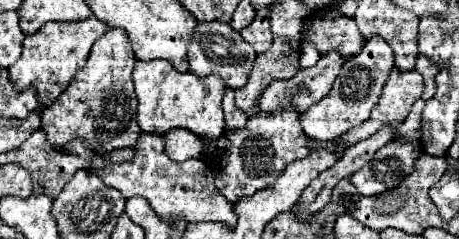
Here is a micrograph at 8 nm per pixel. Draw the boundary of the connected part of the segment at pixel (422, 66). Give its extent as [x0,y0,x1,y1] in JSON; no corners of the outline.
[416,55,438,95]

